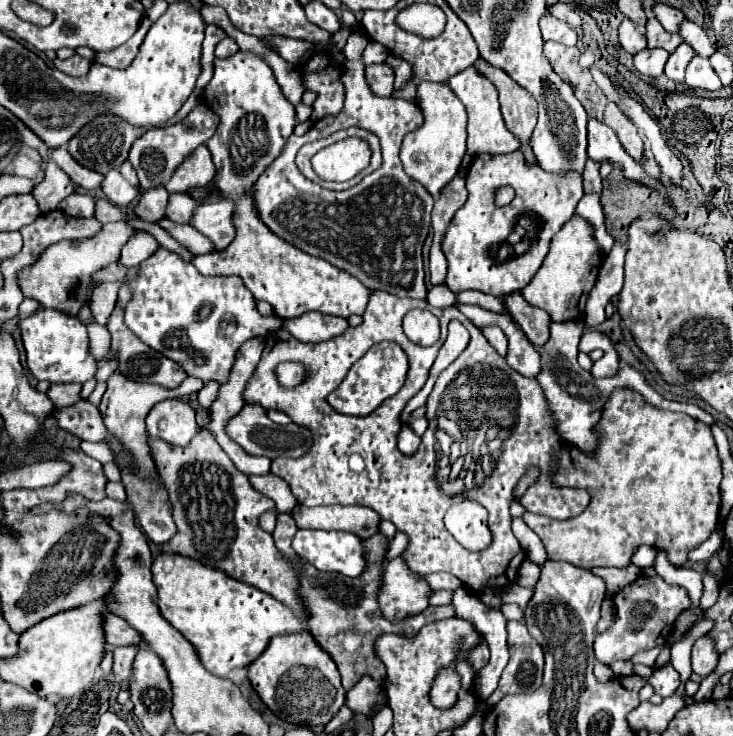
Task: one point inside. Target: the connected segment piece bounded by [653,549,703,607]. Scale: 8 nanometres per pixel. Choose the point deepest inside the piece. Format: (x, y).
(686, 577)

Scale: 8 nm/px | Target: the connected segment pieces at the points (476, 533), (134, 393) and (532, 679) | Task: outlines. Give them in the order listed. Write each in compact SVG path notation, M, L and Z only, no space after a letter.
M461 501L451 505L445 513L444 524L456 541L470 551L478 552L491 544L487 513L477 501Z
M115 371L109 381L107 381L107 391L101 399L101 405L99 405L99 411L103 415L103 421L107 425L107 429L115 435L115 437L121 437L121 441L125 441L125 445L129 445L129 449L133 449L133 457L137 457L137 469L141 469L141 473L149 473L149 477L157 477L155 473L155 465L153 465L153 459L149 455L149 447L147 447L147 439L145 439L145 417L149 413L149 409L159 403L159 401L165 401L169 397L189 397L189 395L195 395L201 391L203 383L195 377L187 377L183 381L181 387L173 389L173 391L167 391L159 385L149 385L149 383L137 383L137 381L131 381L127 377L123 377L119 371Z
M509 621L507 633L511 661L501 675L499 687L487 699L489 707L509 693L533 693L543 679L543 651L541 645L527 633L525 623Z

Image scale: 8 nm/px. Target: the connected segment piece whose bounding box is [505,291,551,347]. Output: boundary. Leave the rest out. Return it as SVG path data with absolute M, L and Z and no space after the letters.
M519 291L507 295L507 297L505 297L505 305L507 305L509 315L515 319L515 323L517 323L517 325L521 327L521 331L525 333L525 337L527 337L535 347L545 345L545 341L549 339L551 317L549 317L545 311L533 309L531 305L527 305Z

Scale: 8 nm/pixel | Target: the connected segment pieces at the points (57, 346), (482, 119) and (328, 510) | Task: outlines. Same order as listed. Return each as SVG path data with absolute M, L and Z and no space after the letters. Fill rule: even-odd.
M39 307L39 311L35 311L33 315L29 315L27 319L21 319L19 329L21 329L23 347L27 353L27 367L37 381L85 383L87 379L95 377L97 363L87 351L87 345L89 345L87 327L77 317L71 317L57 309Z
M469 67L469 69L453 75L447 81L447 85L451 87L451 91L467 107L467 115L469 115L469 123L467 123L467 153L471 157L483 155L483 153L489 153L489 155L511 153L511 151L517 151L521 147L521 141L505 127L505 121L503 121L501 109L499 109L499 101L497 101L497 89L485 75L481 75L475 67ZM477 143L491 143L491 145L477 145Z
M295 507L293 517L301 529L349 531L367 539L379 531L381 517L369 507Z

